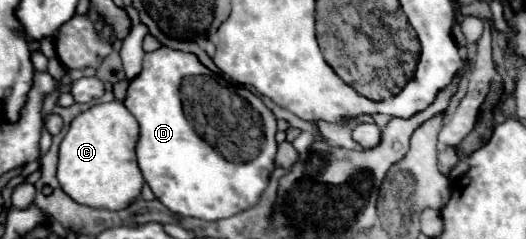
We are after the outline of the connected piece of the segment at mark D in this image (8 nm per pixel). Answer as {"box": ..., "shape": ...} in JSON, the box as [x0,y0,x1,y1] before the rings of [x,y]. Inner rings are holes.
{"box":[123,47,277,221],"shape":[[[161,47],[145,53],[143,71],[129,81],[123,105],[139,121],[141,137],[137,143],[137,161],[155,197],[173,213],[217,221],[259,203],[261,193],[269,185],[271,171],[275,169],[277,119],[261,97],[241,85],[205,93],[205,75],[218,76],[207,69],[197,55]],[[189,75],[199,75],[199,79],[185,81]],[[181,101],[185,113],[191,113],[195,129],[207,143],[189,127],[181,111]]]}

